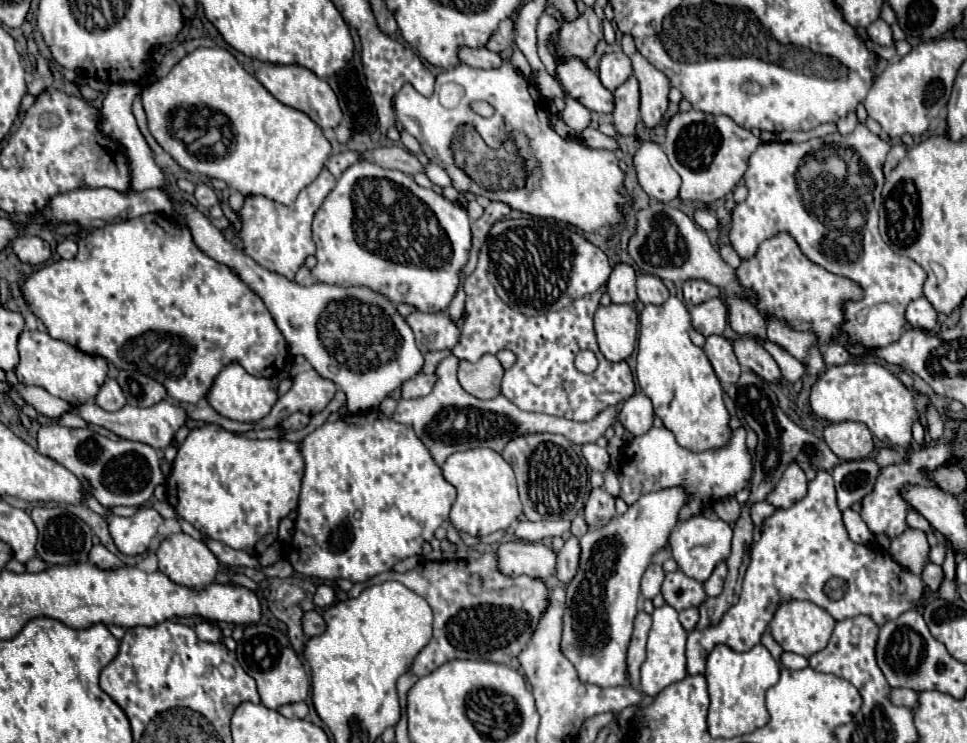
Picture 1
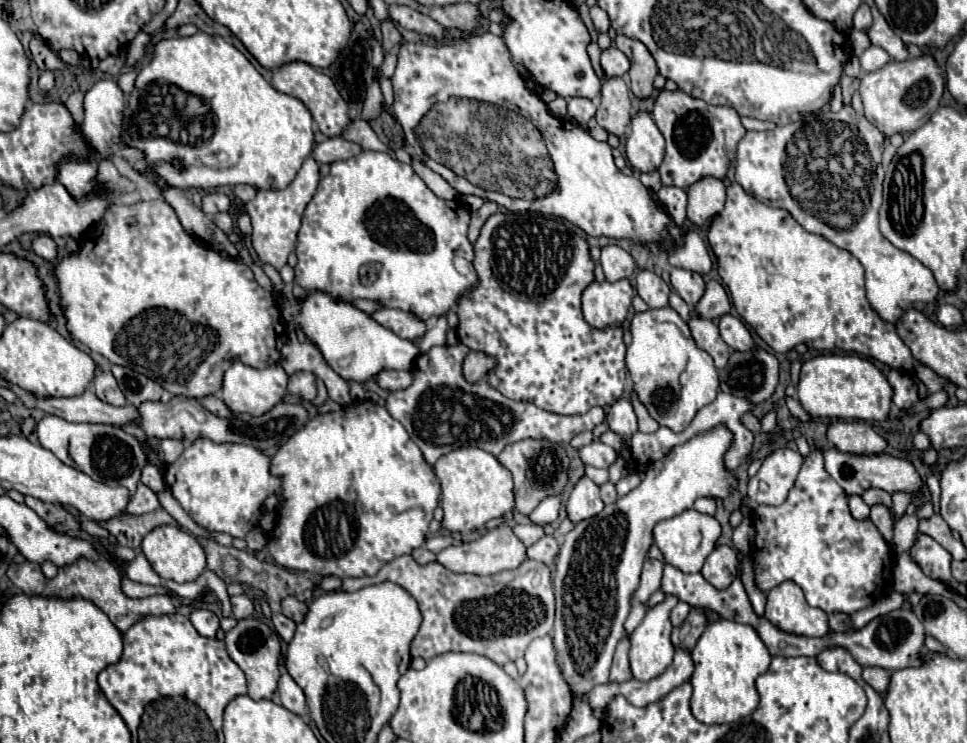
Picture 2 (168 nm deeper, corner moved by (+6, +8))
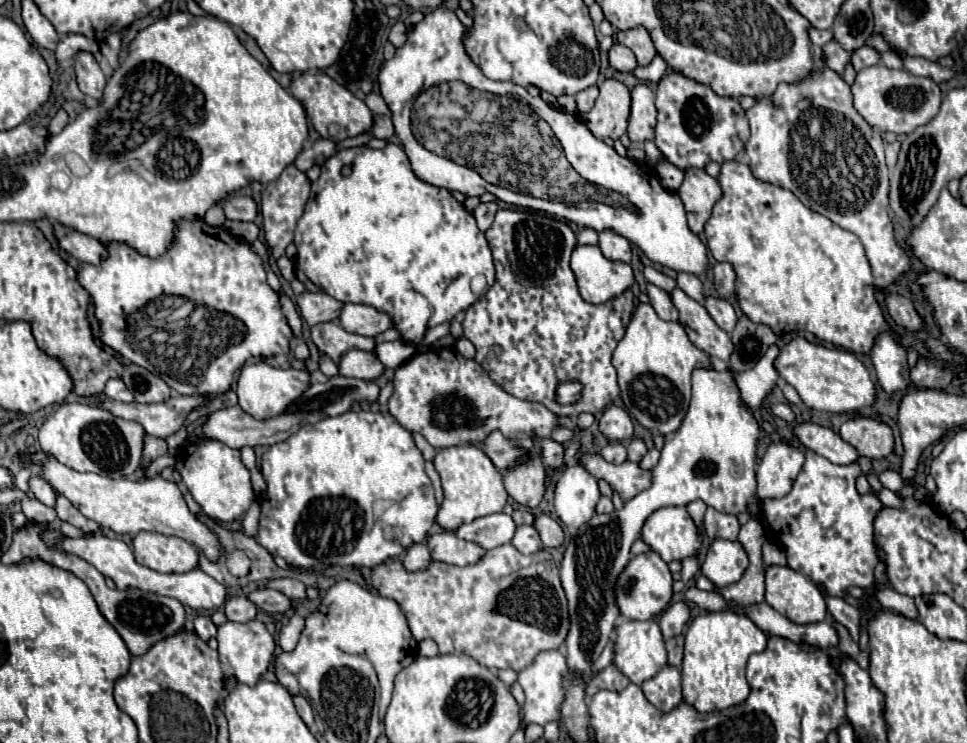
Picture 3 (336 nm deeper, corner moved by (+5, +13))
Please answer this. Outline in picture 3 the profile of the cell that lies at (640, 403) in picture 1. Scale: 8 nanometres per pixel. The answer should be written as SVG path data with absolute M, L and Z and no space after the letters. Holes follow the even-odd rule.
M608 407L600 421L598 421L598 431L610 439L610 441L620 441L620 443L628 443L632 439L632 433L634 433L634 425L632 425L632 419L630 415L622 409L622 407Z

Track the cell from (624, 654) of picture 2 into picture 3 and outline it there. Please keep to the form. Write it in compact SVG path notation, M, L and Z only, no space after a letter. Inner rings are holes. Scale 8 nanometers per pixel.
M608 665L608 669L600 671L586 687L586 697L592 697L594 693L602 691L602 689L608 689L608 691L624 691L628 687L628 679L614 667L614 665Z

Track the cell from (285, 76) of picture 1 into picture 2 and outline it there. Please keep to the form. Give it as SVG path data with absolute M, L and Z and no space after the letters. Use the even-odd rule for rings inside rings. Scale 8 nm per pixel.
M289 62L289 64L279 66L277 70L273 70L271 84L273 84L273 88L277 88L283 94L299 98L307 106L307 110L313 114L315 124L319 126L319 130L325 136L339 136L343 132L343 128L351 122L347 116L347 104L341 98L341 94L337 92L331 78L305 62Z

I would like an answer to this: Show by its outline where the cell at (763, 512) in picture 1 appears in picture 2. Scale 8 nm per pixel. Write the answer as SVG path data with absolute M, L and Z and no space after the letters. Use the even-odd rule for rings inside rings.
M685 510L683 514L663 520L655 526L653 530L655 536L655 544L659 546L661 554L665 556L665 562L679 568L681 572L699 572L705 558L711 554L711 550L715 548L719 536L721 536L721 524L717 522L715 516L709 514L701 514L697 510Z

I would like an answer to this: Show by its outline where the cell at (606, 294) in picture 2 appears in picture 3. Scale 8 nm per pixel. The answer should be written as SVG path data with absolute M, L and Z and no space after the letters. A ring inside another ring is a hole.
M576 245L570 267L578 283L578 291L588 303L604 303L632 287L632 267L622 261L606 259L598 245Z

